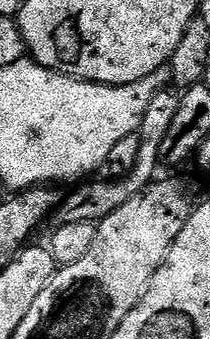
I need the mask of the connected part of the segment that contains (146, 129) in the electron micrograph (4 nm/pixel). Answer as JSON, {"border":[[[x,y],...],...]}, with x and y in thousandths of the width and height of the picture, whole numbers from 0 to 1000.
{"border":[[[790,263],[738,274],[738,289],[719,295],[719,310],[700,310],[700,327],[686,333],[686,351],[671,360],[671,378],[657,386],[667,404],[667,463],[643,493],[600,519],[543,528],[505,528],[510,534],[419,531],[381,543],[376,558],[305,578],[271,619],[257,625],[252,646],[276,667],[300,661],[352,661],[381,652],[419,658],[467,658],[524,637],[548,617],[595,605],[624,581],[652,578],[662,569],[733,537],[752,519],[748,499],[767,493],[767,445],[776,413],[795,404],[800,383],[814,381],[814,357],[833,357],[833,345],[852,336],[852,310],[862,307],[862,280],[838,265]]]}

